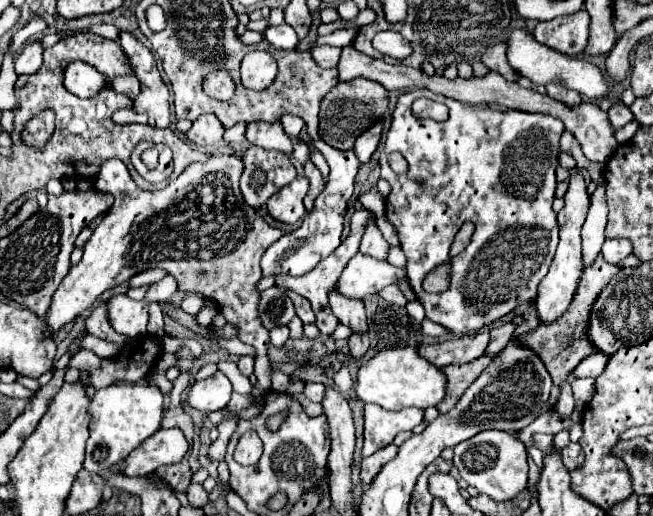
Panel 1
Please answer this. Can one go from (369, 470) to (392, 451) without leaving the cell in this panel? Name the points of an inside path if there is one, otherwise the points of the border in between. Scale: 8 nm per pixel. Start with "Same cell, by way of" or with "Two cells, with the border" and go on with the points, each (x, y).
Same cell, by way of (378, 457)

